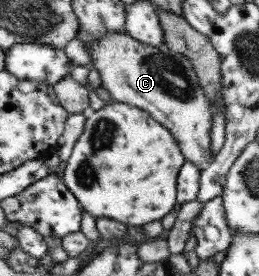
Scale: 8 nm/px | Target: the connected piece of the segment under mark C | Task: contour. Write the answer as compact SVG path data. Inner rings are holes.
M110 33L102 39L96 39L92 43L92 51L89 52L92 59L92 68L100 74L102 87L113 96L114 101L130 104L151 113L156 121L162 122L180 144L184 157L196 162L200 169L208 166L214 159L212 149L212 105L207 98L205 90L200 86L196 70L188 56L176 53L166 42L161 46L144 44L128 33Z

